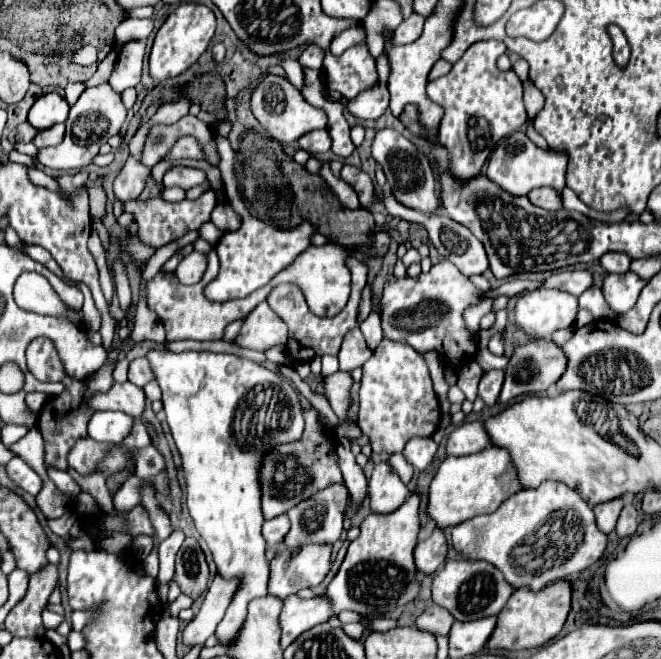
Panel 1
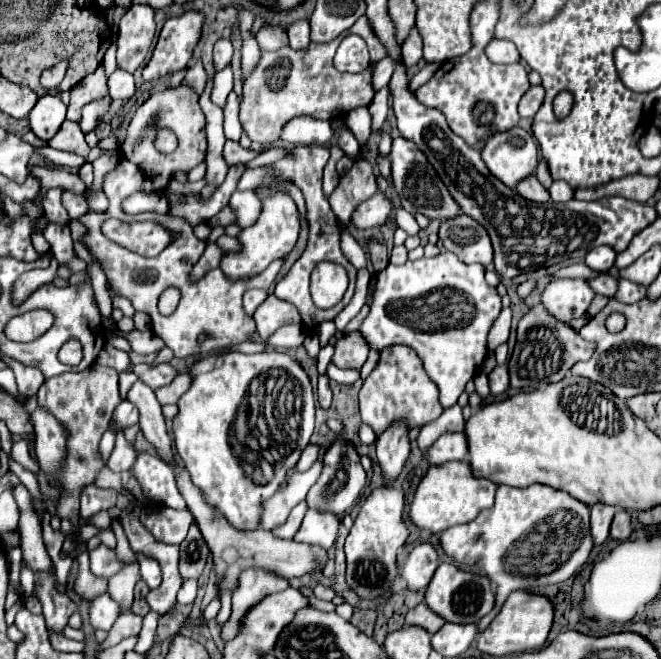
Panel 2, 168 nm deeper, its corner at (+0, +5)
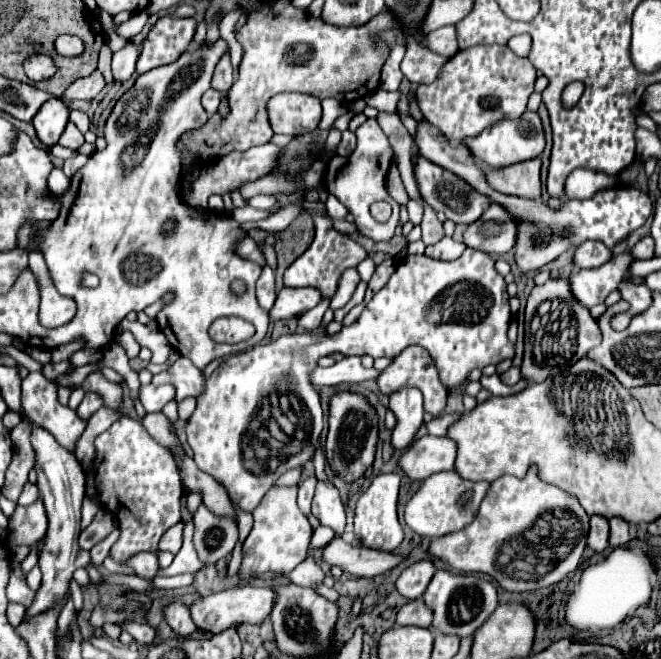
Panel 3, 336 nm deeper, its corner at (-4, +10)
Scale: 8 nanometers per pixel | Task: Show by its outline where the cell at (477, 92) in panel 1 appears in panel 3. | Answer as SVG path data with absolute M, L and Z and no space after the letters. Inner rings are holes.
M481 45L459 51L443 67L441 77L431 85L419 85L415 95L425 119L441 129L445 137L459 143L465 137L479 135L497 121L521 117L533 93L535 79L537 69L529 59L515 55L505 45Z

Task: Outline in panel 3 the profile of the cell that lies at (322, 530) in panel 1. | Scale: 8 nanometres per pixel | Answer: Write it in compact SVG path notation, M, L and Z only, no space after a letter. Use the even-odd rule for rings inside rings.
M351 391L335 393L329 403L329 433L325 439L327 459L335 475L339 475L347 483L353 483L357 477L363 477L365 469L371 467L375 461L377 439L379 439L379 417L369 399Z

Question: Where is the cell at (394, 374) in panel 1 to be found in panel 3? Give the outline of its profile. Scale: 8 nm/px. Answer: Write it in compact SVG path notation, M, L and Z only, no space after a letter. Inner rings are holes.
M417 345L405 349L395 357L395 361L383 371L379 377L379 393L391 395L403 385L419 387L425 397L425 411L439 415L447 403L447 389L441 385L437 377L437 367L433 365L433 357Z

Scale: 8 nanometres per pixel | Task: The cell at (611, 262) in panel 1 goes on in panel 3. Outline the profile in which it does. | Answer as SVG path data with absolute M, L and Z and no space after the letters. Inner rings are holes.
M585 241L585 245L579 245L573 253L573 263L579 269L591 269L607 263L613 257L613 253L599 241Z

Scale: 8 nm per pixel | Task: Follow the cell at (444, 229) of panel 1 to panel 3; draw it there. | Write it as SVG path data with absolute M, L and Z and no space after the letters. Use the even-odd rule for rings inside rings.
M491 203L483 217L471 225L463 235L465 245L489 255L505 255L513 249L517 239L517 221L501 209L501 205Z

